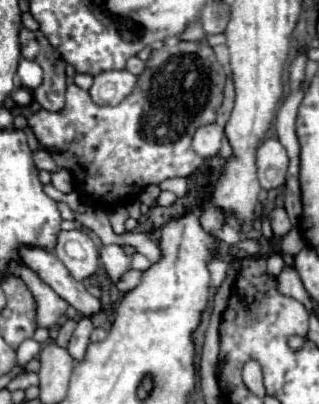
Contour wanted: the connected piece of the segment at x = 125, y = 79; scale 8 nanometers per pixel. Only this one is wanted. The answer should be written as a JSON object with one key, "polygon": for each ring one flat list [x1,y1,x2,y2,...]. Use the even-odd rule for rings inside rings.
{"polygon":[[105,71,93,79,89,95,97,105,119,105,135,85,137,77,129,71]]}

